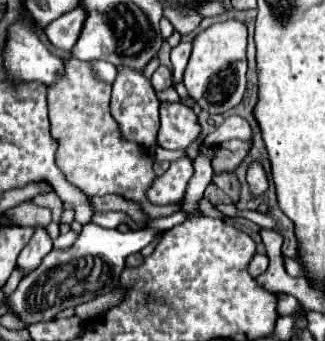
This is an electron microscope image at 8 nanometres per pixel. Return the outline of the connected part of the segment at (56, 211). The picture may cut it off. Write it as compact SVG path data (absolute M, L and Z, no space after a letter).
M54 191L45 195L37 195L32 199L29 199L31 203L39 206L45 206L52 211L52 221L60 224L60 219L63 213L63 202L56 195Z

